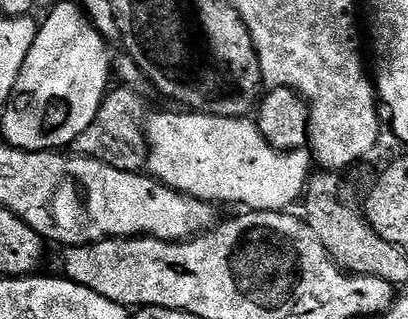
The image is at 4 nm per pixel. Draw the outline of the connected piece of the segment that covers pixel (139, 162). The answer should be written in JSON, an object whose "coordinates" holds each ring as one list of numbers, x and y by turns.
{"coordinates":[[118,87,122,88,107,91,102,109,96,114,92,126,88,126,88,130,74,140,72,148,77,155,90,156,116,170,142,172,147,167,150,154,150,146,146,142,146,100,137,92,137,87]]}

